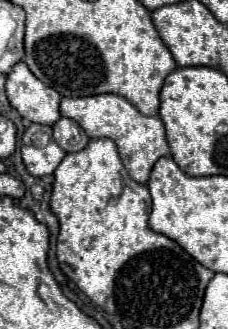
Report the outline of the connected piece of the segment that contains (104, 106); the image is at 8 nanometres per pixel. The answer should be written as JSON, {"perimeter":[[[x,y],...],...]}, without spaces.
{"perimeter":[[[92,95],[92,97],[66,97],[60,103],[60,113],[72,121],[76,121],[90,139],[112,139],[118,147],[124,167],[136,183],[146,185],[154,163],[160,157],[170,155],[170,147],[166,143],[166,131],[160,117],[142,115],[130,101],[120,95]]]}

